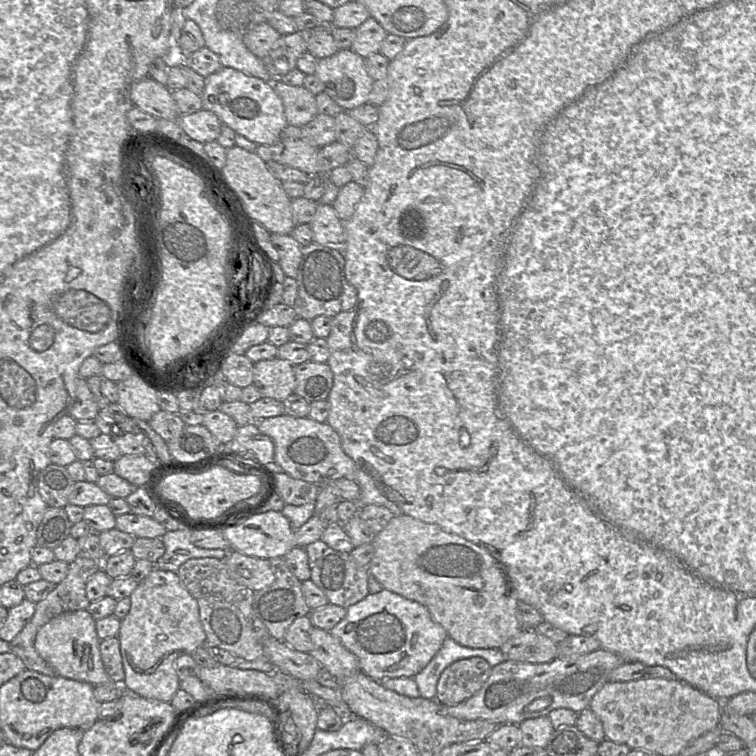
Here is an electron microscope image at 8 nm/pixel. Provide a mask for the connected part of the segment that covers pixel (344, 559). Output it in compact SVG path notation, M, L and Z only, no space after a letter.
M322 540L307 545L305 550L308 555L308 564L311 571L310 580L325 593L329 603L347 609L369 594L368 567L358 566L350 553L335 550Z

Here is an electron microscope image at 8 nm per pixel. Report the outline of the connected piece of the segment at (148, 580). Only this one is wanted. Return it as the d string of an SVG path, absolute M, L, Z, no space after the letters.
M156 567L138 583L129 598L130 610L121 620L117 635L125 673L125 687L143 698L170 703L180 689L180 680L174 669L175 660L182 654L191 654L197 647L206 645L198 603L184 587L177 573Z

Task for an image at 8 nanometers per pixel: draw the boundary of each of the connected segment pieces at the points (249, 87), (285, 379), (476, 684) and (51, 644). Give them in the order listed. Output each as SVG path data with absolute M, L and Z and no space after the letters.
M222 67L205 77L201 100L203 109L215 113L223 125L258 146L277 143L281 140L282 131L288 126L282 100L276 93L273 83L233 68Z
M279 357L255 362L253 384L262 397L283 401L295 392L295 365Z
M482 657L460 659L448 666L440 675L435 700L442 706L454 706L475 695L491 674L492 667Z
M87 609L62 613L38 630L34 641L35 649L59 676L93 686L112 682L101 659L101 640L97 635L95 622Z

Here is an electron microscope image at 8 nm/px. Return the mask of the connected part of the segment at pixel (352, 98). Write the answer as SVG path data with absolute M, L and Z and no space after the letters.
M351 49L319 59L315 75L324 84L324 92L343 111L365 105L373 89L374 80L366 70L365 58Z

